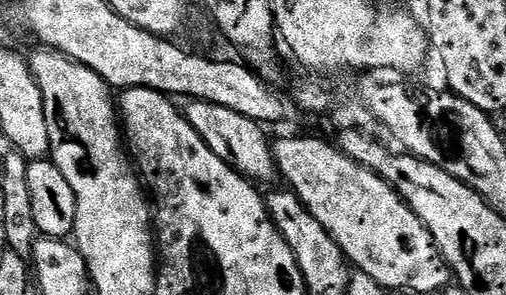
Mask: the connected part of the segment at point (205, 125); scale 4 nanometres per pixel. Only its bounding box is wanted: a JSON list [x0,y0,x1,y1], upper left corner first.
[184,100,279,185]

